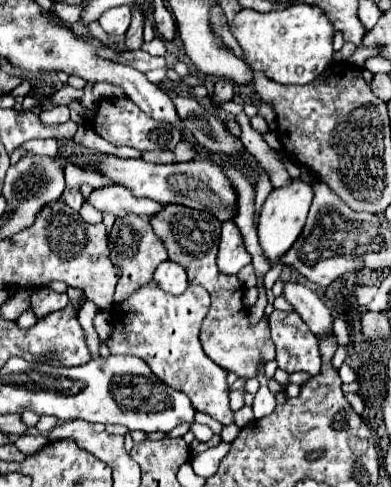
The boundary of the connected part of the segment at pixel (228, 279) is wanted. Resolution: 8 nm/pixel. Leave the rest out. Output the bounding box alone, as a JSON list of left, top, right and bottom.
[152,205,274,379]

